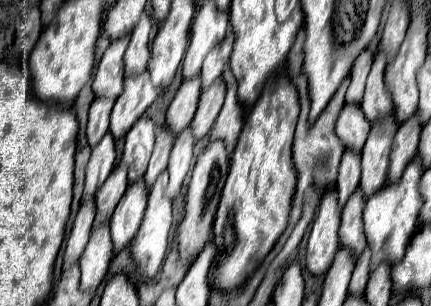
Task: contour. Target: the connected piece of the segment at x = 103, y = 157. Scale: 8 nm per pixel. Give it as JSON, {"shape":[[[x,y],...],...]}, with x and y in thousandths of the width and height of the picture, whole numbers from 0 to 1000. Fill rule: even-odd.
{"shape":[[[246,438],[237,451],[237,464],[223,484],[213,484],[213,510],[209,510],[209,529],[200,549],[200,608],[195,608],[190,654],[218,654],[218,634],[246,595],[265,536],[269,536],[265,451],[260,451],[260,438]]]}

